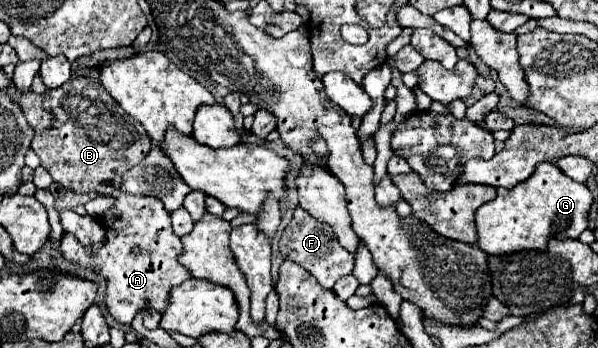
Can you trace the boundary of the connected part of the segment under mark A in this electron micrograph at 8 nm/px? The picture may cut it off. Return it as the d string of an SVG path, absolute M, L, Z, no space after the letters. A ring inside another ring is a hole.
M115 193L113 195L117 201L115 205L101 215L101 225L107 231L107 239L105 245L101 247L93 247L89 249L87 245L81 245L73 235L63 235L61 239L61 251L69 261L79 263L81 267L91 267L95 271L99 271L105 279L107 279L107 309L109 313L119 321L119 323L131 323L135 313L141 309L155 309L159 313L163 313L167 309L167 297L171 293L171 287L183 283L185 279L191 277L189 269L183 269L183 265L179 263L179 253L181 253L181 241L179 237L173 233L171 229L171 221L169 221L169 213L163 209L163 203L157 197L131 197L127 193ZM133 247L139 247L141 253L133 255Z

